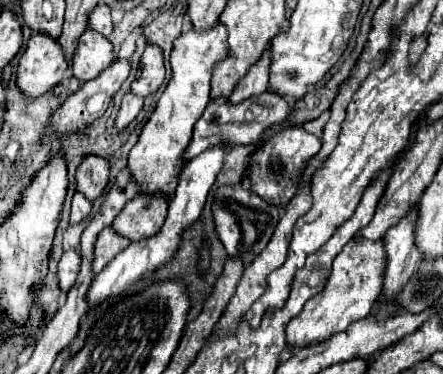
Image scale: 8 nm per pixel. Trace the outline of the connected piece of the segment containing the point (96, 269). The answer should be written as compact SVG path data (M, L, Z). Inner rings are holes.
M111 228L101 230L101 234L97 236L95 246L93 246L93 254L95 254L95 260L93 260L93 264L91 264L93 274L99 274L99 272L101 272L121 250L125 250L127 246L129 246L129 240L117 236Z

